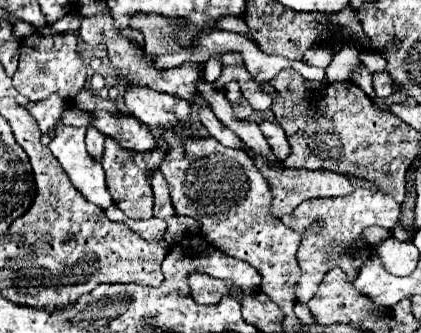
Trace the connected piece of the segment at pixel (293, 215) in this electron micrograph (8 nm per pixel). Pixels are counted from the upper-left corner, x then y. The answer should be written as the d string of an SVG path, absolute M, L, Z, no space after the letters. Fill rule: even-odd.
M364 186L356 188L350 196L304 200L288 216L282 216L282 222L286 226L302 234L302 242L296 254L300 270L302 270L302 276L296 284L298 302L307 304L317 292L326 272L334 266L340 266L350 278L356 278L360 272L360 266L374 250L364 240L362 230L370 224L378 224L386 230L392 230L392 226L398 222L398 216L400 216L400 204L394 202L392 196L380 192L378 188L364 188ZM316 218L322 218L324 222L324 228L320 230L320 234L304 234L304 228Z

